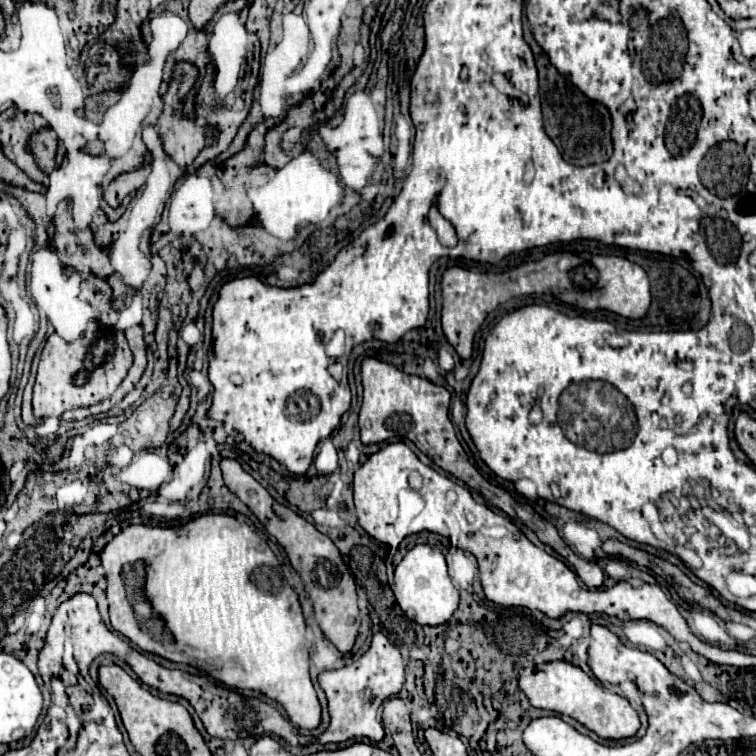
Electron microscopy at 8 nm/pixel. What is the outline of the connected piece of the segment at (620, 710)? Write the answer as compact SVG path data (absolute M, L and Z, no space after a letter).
M566 661L538 665L532 675L520 677L520 689L534 707L568 715L586 729L594 731L600 739L628 739L640 729L638 715L630 707L628 699L604 689L602 685L594 685L594 681L580 667L574 667Z

